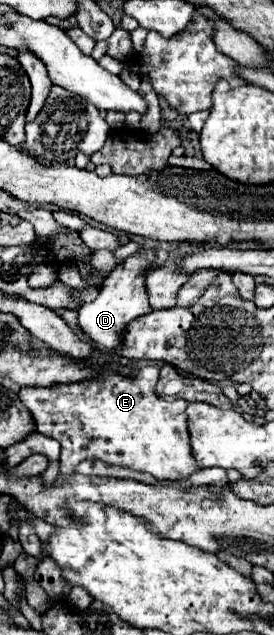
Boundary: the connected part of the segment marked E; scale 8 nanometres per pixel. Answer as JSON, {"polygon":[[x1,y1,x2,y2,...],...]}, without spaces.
{"polygon":[[144,366,128,376,118,372,104,372,102,376,88,378,76,384,56,384,48,388,22,388,18,394,24,406,36,420,38,432,56,438,62,444,60,452,60,480,76,474,76,466,82,460,102,460,108,466,130,468,136,472,152,474,156,480,184,480,196,470,200,470,192,448,188,432,188,400,164,400,154,388,158,382,158,366]]}

